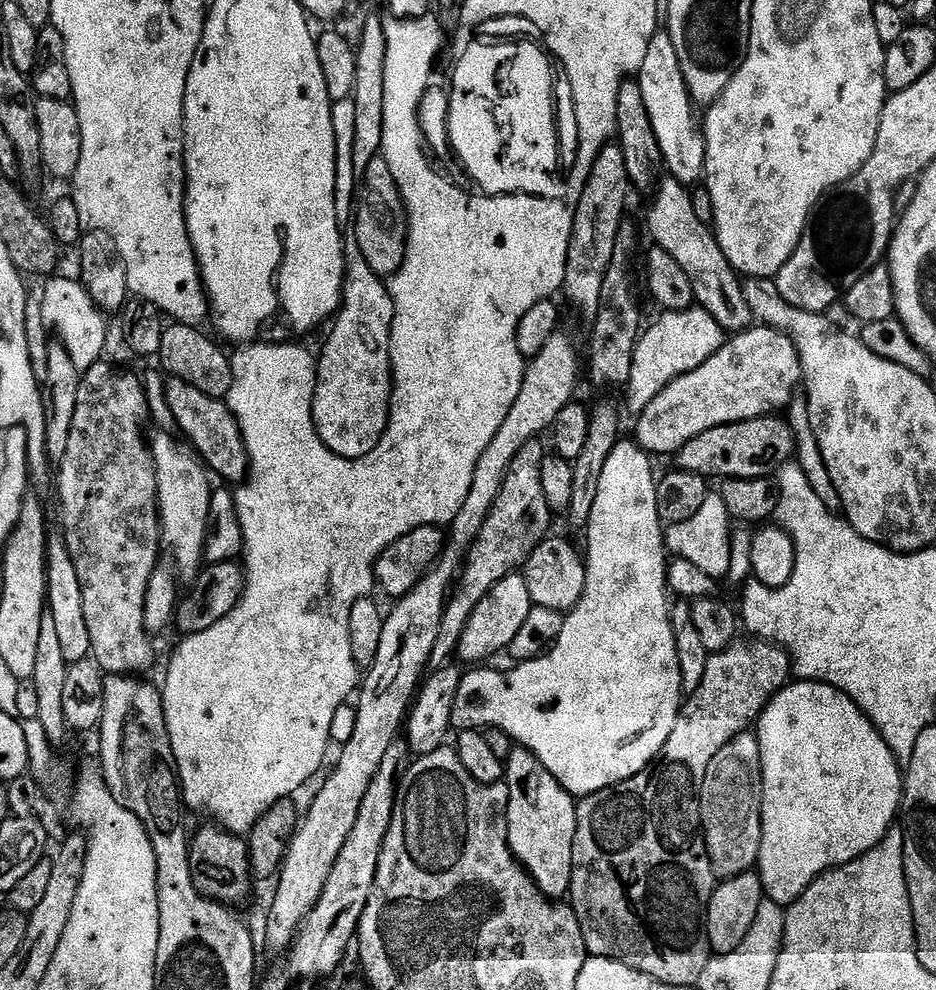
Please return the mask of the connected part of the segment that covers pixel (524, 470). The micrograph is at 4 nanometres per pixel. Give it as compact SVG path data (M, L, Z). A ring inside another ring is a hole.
M529 441L522 450L511 460L510 470L507 471L506 478L502 482L502 490L490 510L487 522L482 526L482 530L476 535L476 541L468 549L468 555L462 565L462 571L458 576L458 583L455 585L454 594L449 595L447 604L444 605L442 622L438 626L438 638L434 638L434 650L432 651L431 663L436 666L444 666L449 663L448 655L455 653L460 646L462 630L466 630L466 622L470 622L470 614L474 614L474 606L490 594L490 590L502 578L513 575L528 560L529 554L542 543L549 535L548 523L554 519L554 513L549 508L546 498L542 494L540 484L540 469L533 463L528 464L528 458L534 460L541 457L539 441Z

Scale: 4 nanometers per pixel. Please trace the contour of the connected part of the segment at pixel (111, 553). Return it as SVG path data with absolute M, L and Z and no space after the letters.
M101 362L90 366L90 370L80 377L78 386L78 402L74 406L74 422L70 425L70 438L66 442L66 454L58 462L58 471L54 476L54 492L60 495L60 524L62 535L74 562L74 570L78 570L78 586L82 586L82 614L86 614L86 630L90 630L91 659L98 662L98 666L105 674L114 676L136 676L148 674L152 663L156 660L156 652L152 649L153 641L142 622L142 610L146 602L146 586L150 582L150 574L158 567L156 560L162 556L162 541L160 538L160 512L156 507L156 471L152 465L152 449L149 441L144 440L144 432L140 427L150 416L150 399L144 393L140 380L132 372L119 372L112 364Z

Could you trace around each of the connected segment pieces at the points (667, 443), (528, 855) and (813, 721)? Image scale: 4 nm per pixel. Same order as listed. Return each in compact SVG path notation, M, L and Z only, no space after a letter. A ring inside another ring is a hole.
M749 326L743 332L725 339L723 346L717 348L710 358L706 358L702 366L673 375L665 383L662 391L638 414L637 420L640 421L636 424L635 443L653 457L668 455L671 457L703 431L737 423L740 420L771 416L787 409L801 384L800 355L792 339L778 328Z
M513 747L504 769L508 785L508 845L543 896L564 898L572 886L576 805L572 793L538 762L529 748Z
M792 682L779 689L761 712L754 731L760 743L762 842L760 843L758 875L760 885L764 888L765 897L778 905L787 906L793 904L816 881L817 876L821 876L823 872L829 872L832 868L842 866L846 862L856 860L862 854L874 850L874 846L878 846L878 842L884 840L890 829L895 825L892 823L895 820L897 823L898 820L902 799L902 765L899 760L894 758L892 747L884 741L879 730L870 723L867 714L848 695L839 692L837 688L831 688L828 684Z

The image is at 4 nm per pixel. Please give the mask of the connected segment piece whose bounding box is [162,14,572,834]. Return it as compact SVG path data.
M429 14L418 18L417 20L398 20L395 18L388 18L383 21L383 31L385 38L385 52L386 60L384 62L384 85L386 86L386 102L384 103L384 133L382 134L382 155L388 161L390 166L390 174L394 178L394 182L398 186L398 190L404 199L404 211L408 213L408 245L404 251L404 261L400 269L391 276L387 281L388 293L394 302L394 322L392 323L392 333L390 334L390 362L392 363L392 401L390 402L390 410L388 411L388 425L384 431L384 436L378 442L378 446L370 454L366 454L357 460L347 460L341 456L335 456L320 441L320 436L316 433L316 427L312 425L312 394L311 389L316 382L316 362L317 357L312 356L306 349L300 345L300 342L253 342L237 347L236 353L231 353L230 359L232 362L232 385L226 397L226 403L229 411L232 412L232 417L236 419L238 430L244 439L244 449L248 451L248 475L247 479L243 481L235 489L234 495L236 497L236 509L238 510L238 522L242 522L242 538L244 539L244 555L242 557L242 567L244 569L244 593L240 596L240 601L230 610L230 614L226 614L226 618L222 618L222 622L214 622L214 626L210 626L210 630L202 630L193 636L184 636L181 639L181 644L177 646L176 653L172 656L172 661L168 664L168 673L164 676L164 684L162 683L162 695L164 697L164 717L166 718L166 730L170 738L170 746L172 753L176 759L176 775L180 778L180 787L185 805L189 809L201 808L204 812L209 812L211 819L215 821L219 827L226 832L234 832L237 834L247 834L252 831L253 826L258 822L258 818L262 818L262 814L266 814L266 810L270 810L270 806L274 806L279 800L286 800L295 797L295 792L319 770L324 764L324 755L328 752L331 741L331 722L334 719L335 710L343 704L349 703L353 699L354 693L357 691L358 685L362 680L362 670L354 662L354 653L350 650L350 606L354 606L354 602L365 599L369 595L368 580L370 584L370 570L375 569L376 559L383 554L387 548L394 542L398 542L398 538L402 538L406 534L410 534L410 530L421 528L422 526L448 526L451 525L452 519L458 514L458 510L462 510L462 502L466 502L466 494L470 494L470 486L474 482L474 470L478 458L482 458L482 450L486 450L486 446L490 446L490 438L494 438L494 434L498 434L498 426L502 426L506 414L510 414L510 406L514 406L514 398L518 398L518 390L522 390L522 382L524 381L524 370L526 367L526 358L518 350L518 342L516 335L518 334L518 326L522 322L522 318L526 314L526 310L530 310L530 306L534 306L538 302L555 297L557 293L563 289L564 275L566 274L566 258L568 257L568 247L570 246L570 238L572 237L572 228L568 225L568 212L564 212L564 208L560 208L560 204L540 204L540 200L504 200L502 198L486 198L479 194L467 196L463 192L463 187L455 188L451 184L453 181L447 175L431 172L431 170L424 164L424 155L420 149L420 139L424 137L422 131L418 130L418 115L419 103L422 102L420 91L424 89L424 80L428 80L428 64L432 64L432 56L436 53L436 44L438 38L442 34L440 24L434 18L435 15Z

